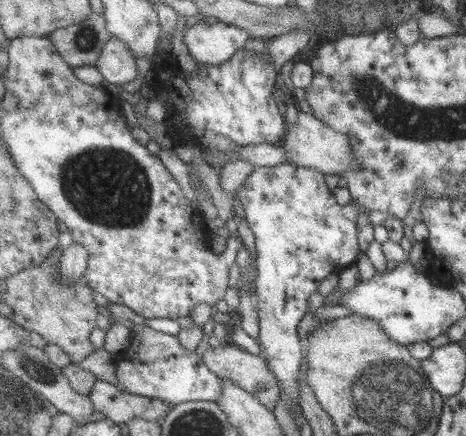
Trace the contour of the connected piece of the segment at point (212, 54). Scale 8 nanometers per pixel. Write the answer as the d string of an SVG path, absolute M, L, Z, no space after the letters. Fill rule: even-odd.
M208 19L184 30L183 42L195 61L217 66L231 60L250 37L246 30Z

